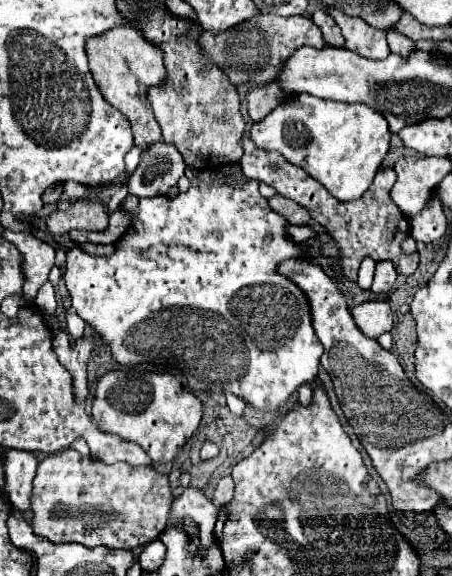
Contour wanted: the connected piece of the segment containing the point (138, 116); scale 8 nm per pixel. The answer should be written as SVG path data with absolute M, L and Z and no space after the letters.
M121 26L105 32L105 36L95 36L93 40L87 40L87 56L89 68L105 100L131 122L135 146L147 150L149 146L161 142L161 130L153 116L147 94L151 86L165 84L167 68L163 62L163 48L159 44L153 44L153 40L149 40L147 36L143 36L141 30L135 30L133 26Z

